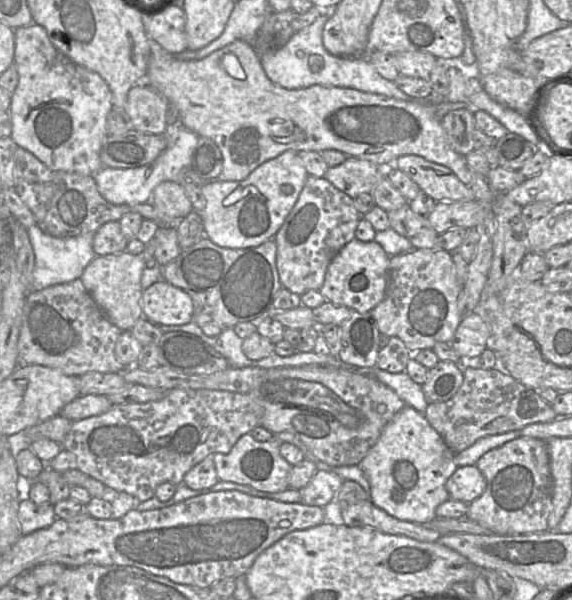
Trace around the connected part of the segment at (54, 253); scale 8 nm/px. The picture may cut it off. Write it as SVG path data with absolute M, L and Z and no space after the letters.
M34 225L27 228L27 233L35 254L31 291L41 291L49 286L69 283L80 278L86 266L96 256L93 250L95 232L70 238L58 238L46 234L37 225Z

